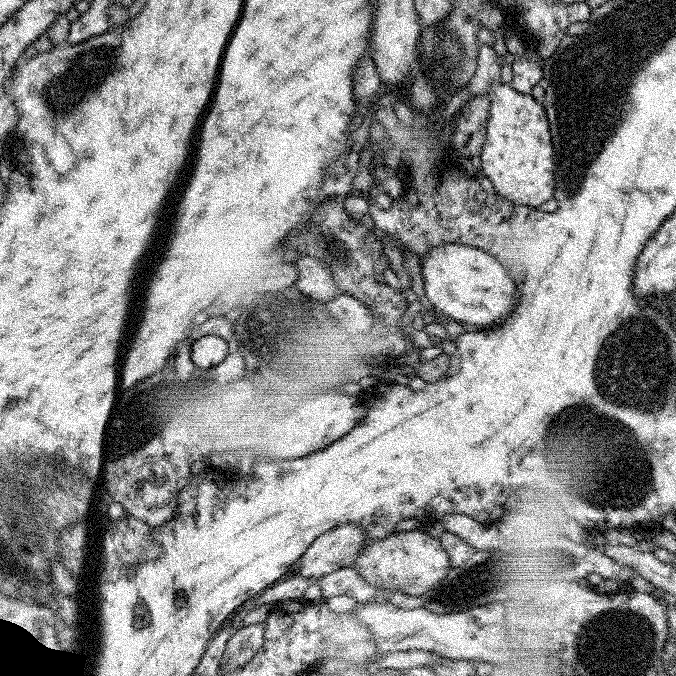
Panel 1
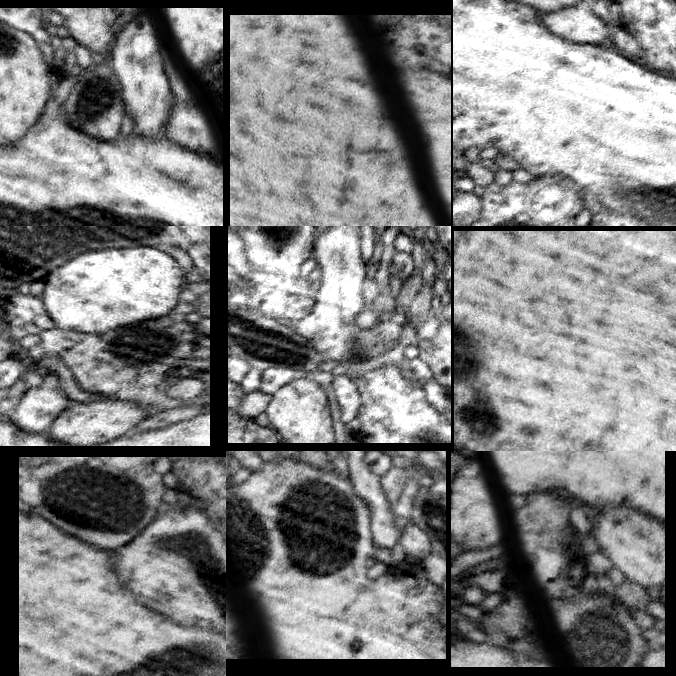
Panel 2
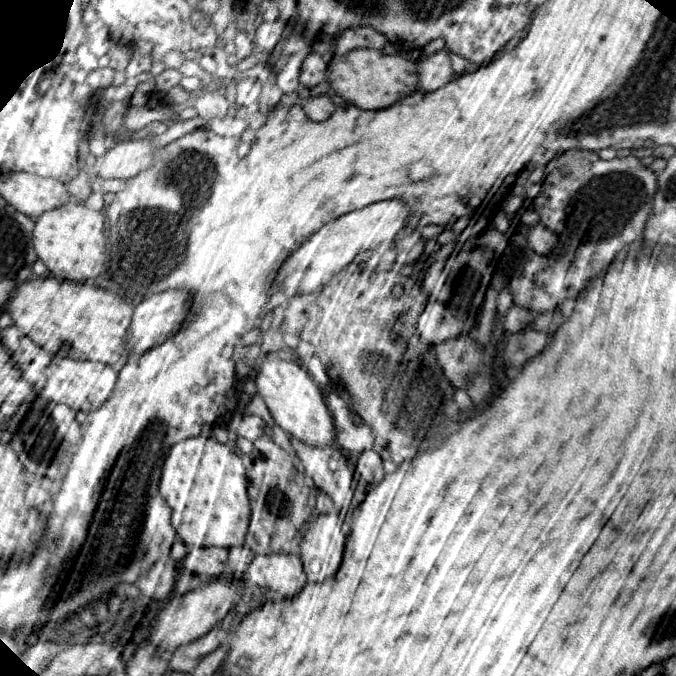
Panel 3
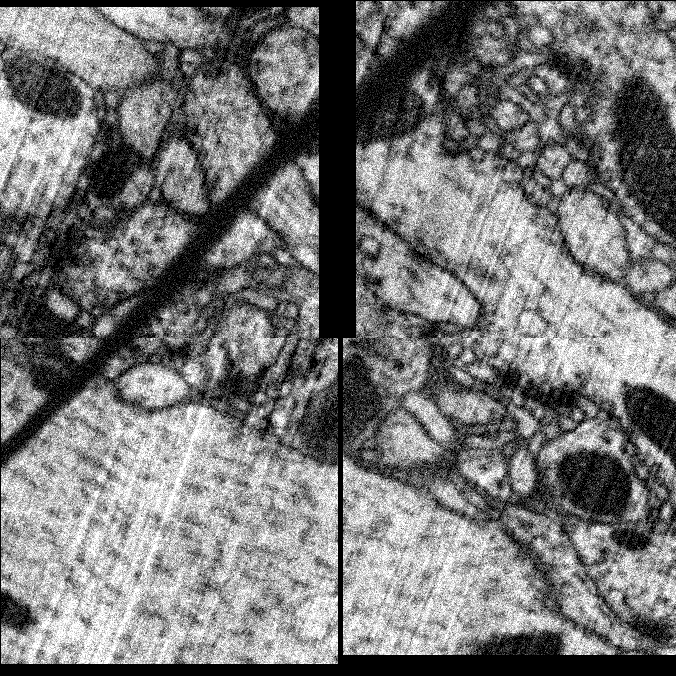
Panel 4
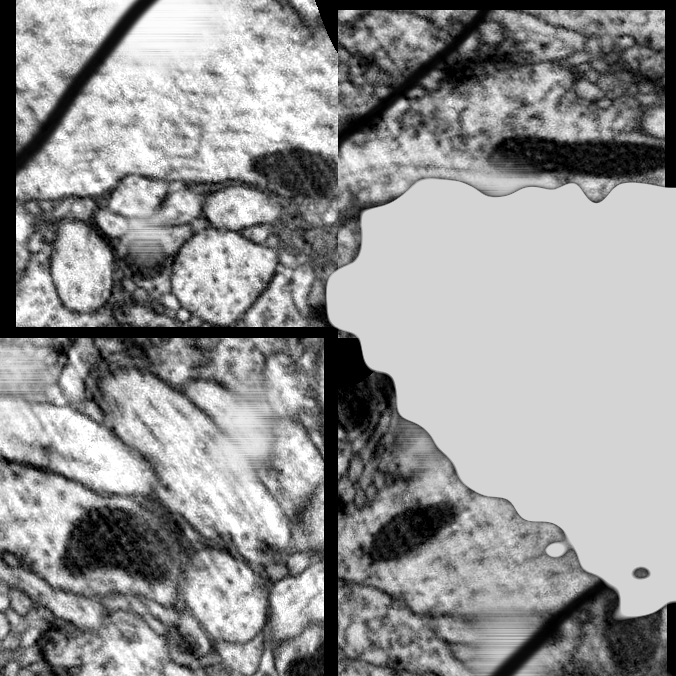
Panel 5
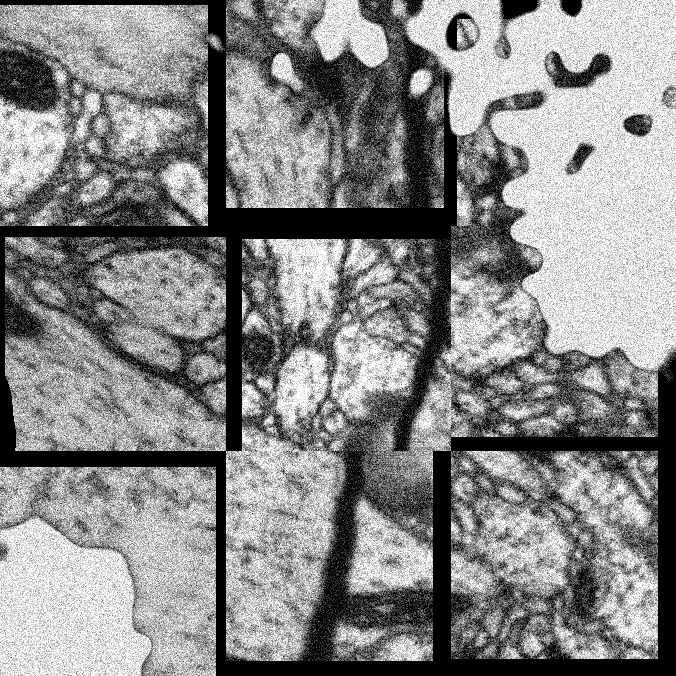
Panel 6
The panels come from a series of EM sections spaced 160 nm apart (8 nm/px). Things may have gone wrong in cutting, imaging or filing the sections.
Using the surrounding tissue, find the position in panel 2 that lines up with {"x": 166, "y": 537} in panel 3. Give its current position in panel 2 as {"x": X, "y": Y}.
{"x": 39, "y": 273}

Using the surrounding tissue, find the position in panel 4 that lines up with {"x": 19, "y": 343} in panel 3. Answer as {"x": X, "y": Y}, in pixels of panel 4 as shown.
{"x": 173, "y": 77}

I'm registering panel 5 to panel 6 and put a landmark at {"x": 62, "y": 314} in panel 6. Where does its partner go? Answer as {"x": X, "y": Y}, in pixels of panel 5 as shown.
{"x": 286, "y": 202}

